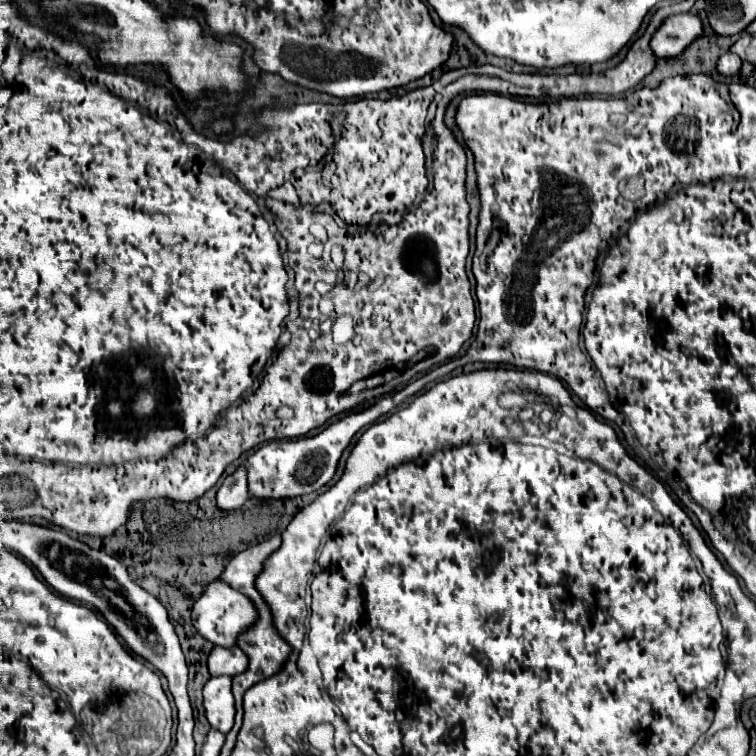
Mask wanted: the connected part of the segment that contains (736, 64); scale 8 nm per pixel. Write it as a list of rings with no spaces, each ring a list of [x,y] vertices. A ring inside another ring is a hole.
[[[726,52],[724,56],[720,56],[720,60],[716,64],[716,68],[718,68],[718,72],[722,76],[734,76],[734,74],[738,74],[740,66],[742,66],[742,60],[736,54],[732,54],[732,52]]]

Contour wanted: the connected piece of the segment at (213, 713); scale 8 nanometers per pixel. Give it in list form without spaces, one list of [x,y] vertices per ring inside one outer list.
[[[216,676],[210,678],[204,686],[204,708],[206,718],[214,730],[230,732],[234,724],[234,696],[232,696],[232,678]]]

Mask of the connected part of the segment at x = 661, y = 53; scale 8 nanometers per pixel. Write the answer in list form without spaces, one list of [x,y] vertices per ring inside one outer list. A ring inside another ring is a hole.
[[[674,14],[660,24],[660,30],[654,32],[650,44],[656,58],[672,58],[682,54],[682,50],[694,42],[702,32],[700,18],[696,14]]]

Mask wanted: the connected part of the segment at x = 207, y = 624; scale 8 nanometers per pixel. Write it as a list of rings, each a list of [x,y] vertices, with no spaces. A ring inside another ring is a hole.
[[[220,580],[210,582],[204,588],[202,596],[194,602],[192,616],[190,616],[192,626],[200,632],[200,636],[204,636],[208,642],[212,642],[216,646],[224,646],[224,648],[234,646],[236,636],[240,632],[244,632],[246,628],[250,628],[256,622],[256,618],[258,618],[258,614],[256,614],[254,604],[240,592],[232,590],[228,584],[220,584]]]

